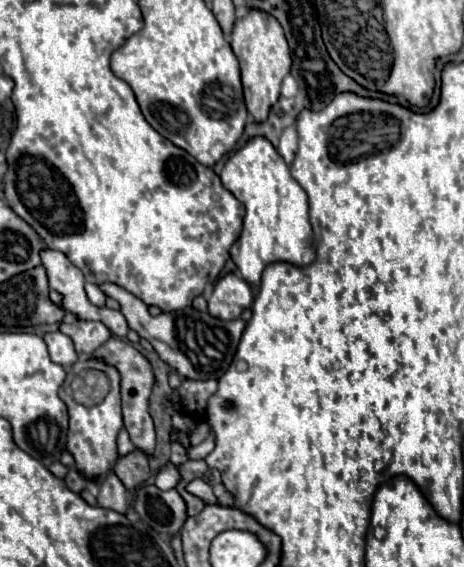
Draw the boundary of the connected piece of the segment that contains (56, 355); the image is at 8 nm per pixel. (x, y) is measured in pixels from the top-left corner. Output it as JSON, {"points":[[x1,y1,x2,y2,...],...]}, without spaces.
{"points":[[62,332,46,334,44,336,44,342,48,346,48,352,50,352,52,362,56,362,58,366,68,368,68,366,72,366,78,360,78,354,74,350,72,340,68,340,68,336,64,336]]}

